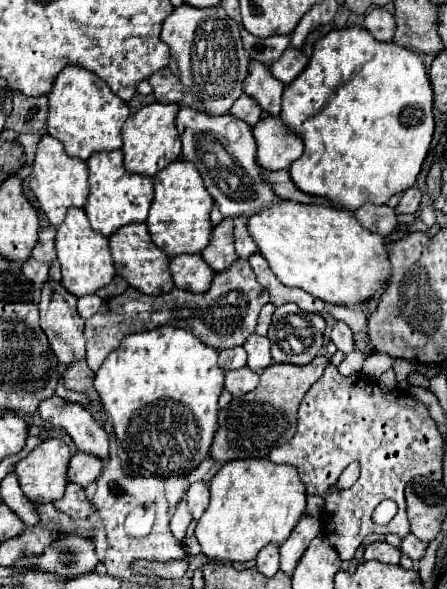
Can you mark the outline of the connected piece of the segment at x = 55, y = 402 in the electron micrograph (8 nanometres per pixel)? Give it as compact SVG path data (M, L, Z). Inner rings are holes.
M51 396L51 398L43 400L43 404L39 406L39 414L43 420L53 422L53 426L63 428L71 436L71 440L75 442L75 448L79 452L93 454L99 460L109 458L107 432L79 404L65 402L57 396Z

